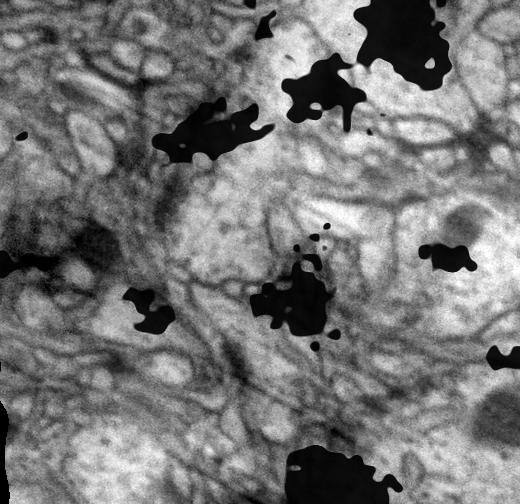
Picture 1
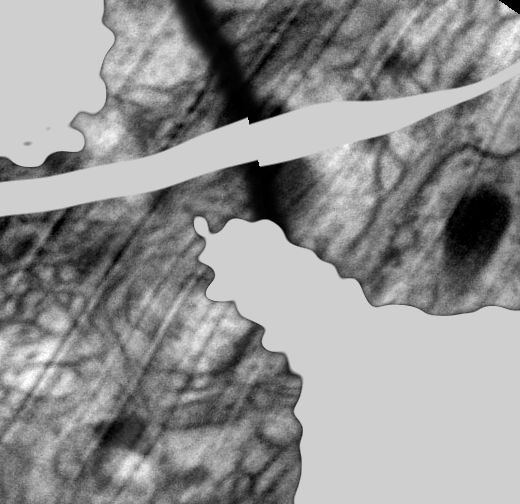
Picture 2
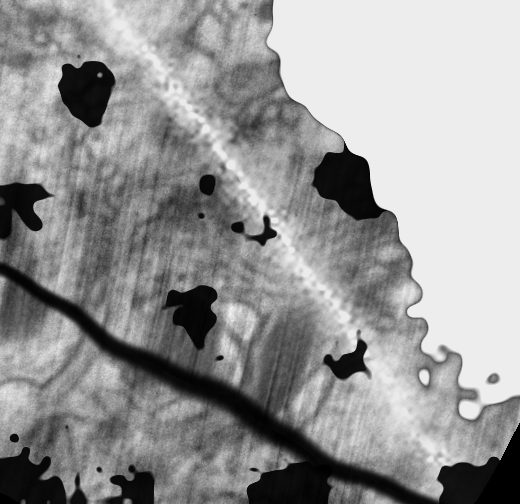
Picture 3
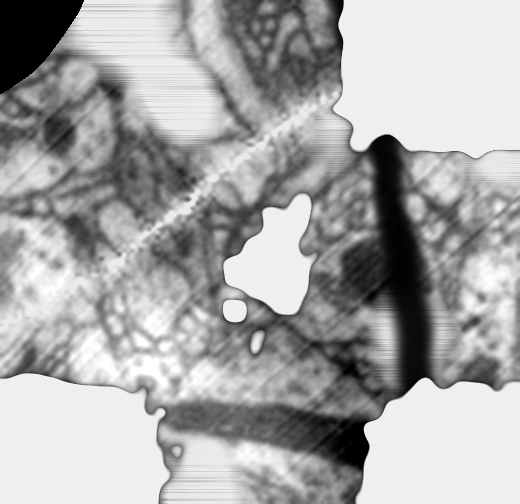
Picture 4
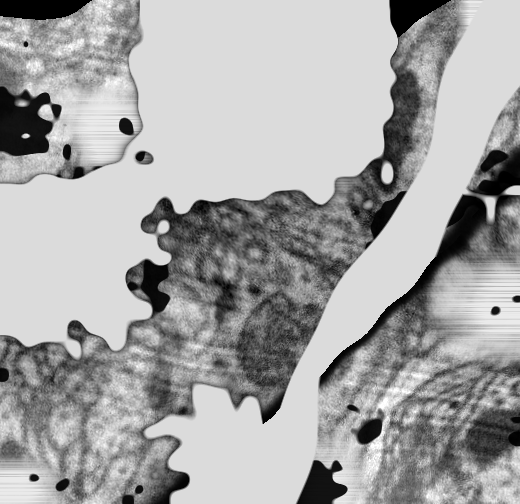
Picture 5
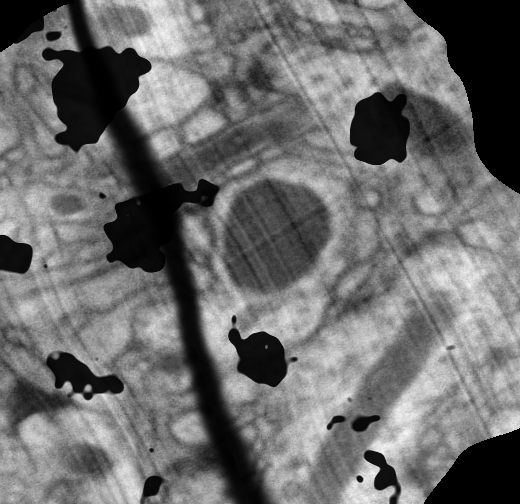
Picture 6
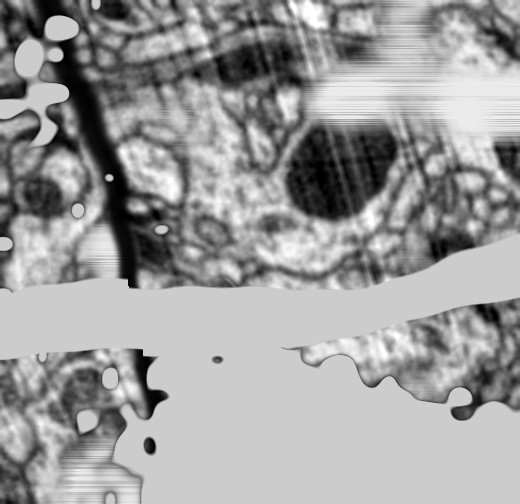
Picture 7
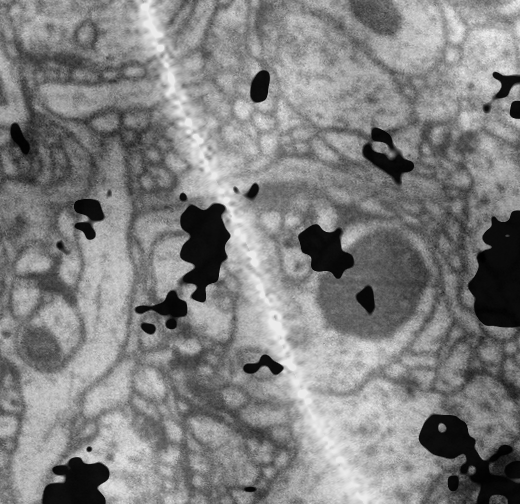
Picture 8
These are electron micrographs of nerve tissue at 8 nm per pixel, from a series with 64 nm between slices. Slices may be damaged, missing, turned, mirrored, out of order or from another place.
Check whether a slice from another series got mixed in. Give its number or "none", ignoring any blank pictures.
5

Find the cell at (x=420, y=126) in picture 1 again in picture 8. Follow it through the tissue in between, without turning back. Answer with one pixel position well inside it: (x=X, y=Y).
(x=352, y=147)

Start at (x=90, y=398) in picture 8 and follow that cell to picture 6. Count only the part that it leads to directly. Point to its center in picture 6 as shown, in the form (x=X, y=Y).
(x=167, y=453)

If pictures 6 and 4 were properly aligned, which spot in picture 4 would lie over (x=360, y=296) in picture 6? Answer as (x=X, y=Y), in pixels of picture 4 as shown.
(x=362, y=370)

